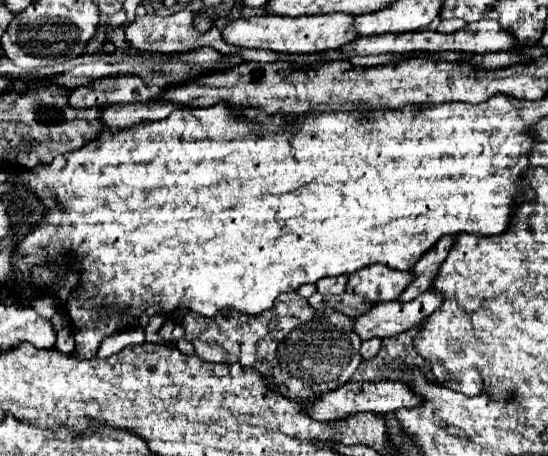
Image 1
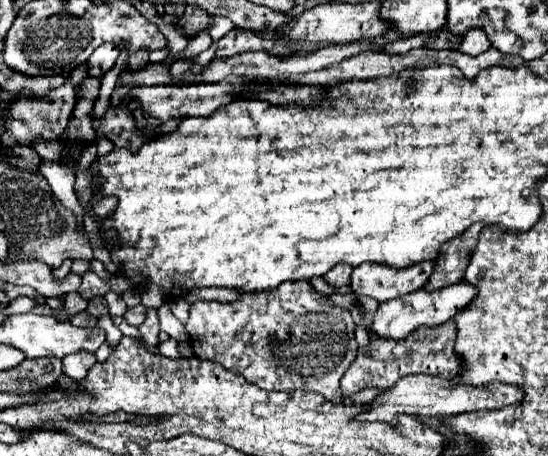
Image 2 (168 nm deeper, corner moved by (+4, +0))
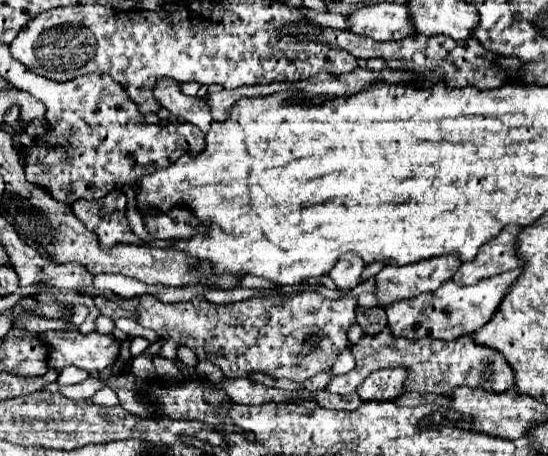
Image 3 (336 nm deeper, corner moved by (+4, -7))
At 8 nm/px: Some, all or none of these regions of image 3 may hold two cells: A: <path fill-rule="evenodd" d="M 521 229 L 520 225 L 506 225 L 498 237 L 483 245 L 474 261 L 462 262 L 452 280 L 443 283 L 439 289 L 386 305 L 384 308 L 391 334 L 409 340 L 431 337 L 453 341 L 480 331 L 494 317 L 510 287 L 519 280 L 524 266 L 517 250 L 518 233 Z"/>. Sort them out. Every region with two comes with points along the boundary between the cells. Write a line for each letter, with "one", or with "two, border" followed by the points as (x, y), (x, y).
A: two, border (521, 267), (486, 276), (473, 284), (462, 284), (452, 280)

